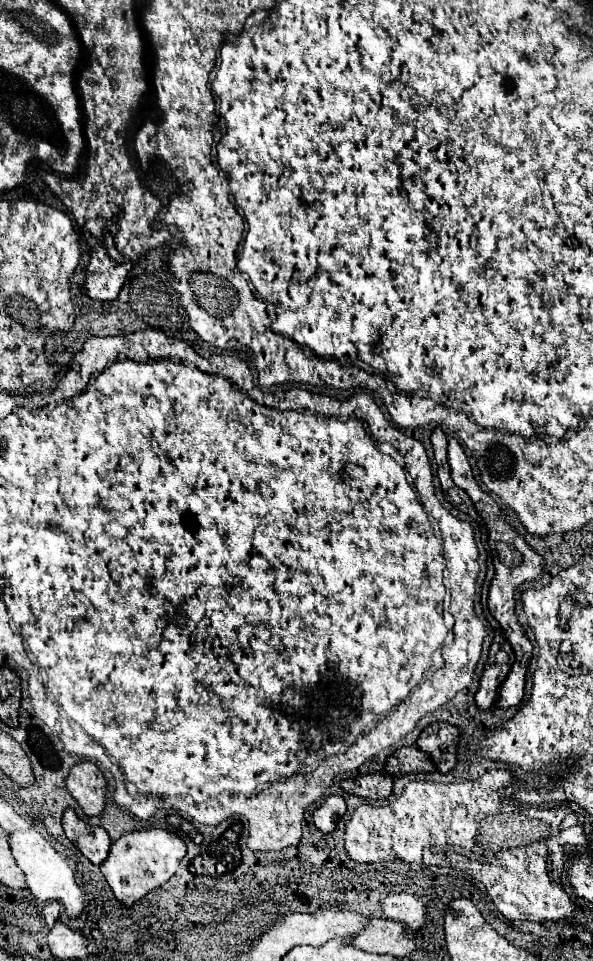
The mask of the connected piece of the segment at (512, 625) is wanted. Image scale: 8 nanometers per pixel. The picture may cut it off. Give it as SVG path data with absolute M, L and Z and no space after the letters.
M448 436L448 464L450 464L450 474L452 474L452 480L458 488L464 488L466 494L472 498L476 510L480 512L480 516L484 518L486 522L486 528L488 528L488 542L490 542L490 552L492 552L492 562L494 562L494 568L496 568L496 576L494 580L490 582L490 596L488 596L488 608L490 608L490 614L500 622L500 626L504 628L504 634L508 638L508 642L512 644L514 648L514 654L516 654L516 660L510 668L510 674L508 678L504 680L502 688L500 688L500 698L498 698L498 704L500 708L510 708L510 706L518 706L522 702L522 696L524 696L524 680L526 680L526 670L528 670L528 662L532 658L532 644L522 628L522 624L518 622L518 616L516 616L516 600L514 600L514 590L524 584L524 582L530 582L530 580L538 580L544 572L544 558L532 550L528 546L528 542L516 532L516 528L506 520L506 516L502 514L502 508L494 502L494 498L490 494L486 494L478 482L474 480L474 474L472 474L472 468L468 464L468 458L462 450L462 446L458 444L456 438Z

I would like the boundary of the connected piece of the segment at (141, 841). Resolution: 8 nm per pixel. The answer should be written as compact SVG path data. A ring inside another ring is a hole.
M162 828L134 830L134 832L122 834L116 842L112 842L108 860L104 864L100 864L100 870L106 878L106 882L110 884L114 896L122 904L132 906L144 894L152 892L160 884L168 882L174 876L174 872L184 856L186 856L186 844L180 836L176 836L168 830L162 830Z

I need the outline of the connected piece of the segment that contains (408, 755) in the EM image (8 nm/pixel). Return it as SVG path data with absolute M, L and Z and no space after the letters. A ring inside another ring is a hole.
M418 746L398 748L386 762L386 772L392 776L408 774L408 772L434 772L436 766L426 752Z

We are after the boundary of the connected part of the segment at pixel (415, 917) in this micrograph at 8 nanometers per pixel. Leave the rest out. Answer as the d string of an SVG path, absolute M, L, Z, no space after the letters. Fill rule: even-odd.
M400 893L387 896L384 914L388 920L404 923L405 928L415 932L426 923L426 904L414 894Z

